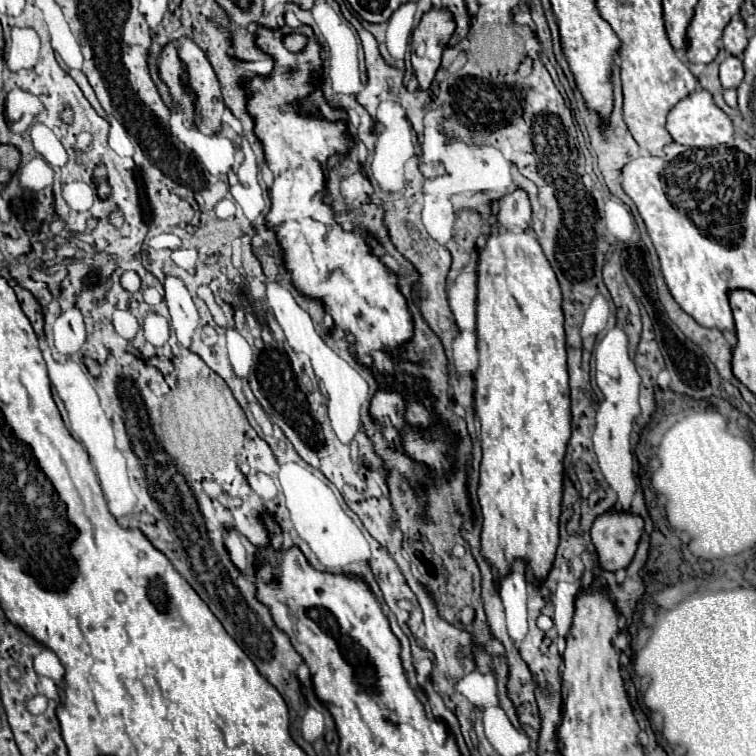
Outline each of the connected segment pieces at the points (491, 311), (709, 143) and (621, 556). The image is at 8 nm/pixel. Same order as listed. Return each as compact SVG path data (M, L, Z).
M517 188L515 192L511 194L505 194L497 200L491 200L491 206L497 208L497 228L501 226L505 232L493 232L487 236L485 240L485 246L479 250L479 262L477 262L477 350L479 350L479 368L475 372L475 414L479 416L481 420L481 444L483 444L483 460L481 460L481 478L479 478L479 504L481 504L481 512L483 512L483 532L481 532L481 552L483 556L491 562L491 566L497 570L497 576L503 576L509 572L511 564L521 558L529 570L539 578L543 580L553 564L553 558L555 558L555 550L557 550L557 544L559 544L559 514L561 514L561 496L563 496L563 456L565 456L565 448L567 448L567 442L571 438L571 404L569 404L569 376L567 376L567 356L565 356L565 330L563 330L563 310L561 310L561 288L559 288L559 282L555 278L555 272L553 268L549 266L543 250L541 250L541 244L539 240L535 238L531 230L531 202L529 202L529 194L523 190L523 188Z
M697 90L683 98L681 102L677 102L667 116L667 130L677 144L693 148L716 148L719 145L730 147L733 144L733 124L729 116L713 102L707 90Z
M603 512L593 528L591 528L591 540L597 548L599 562L607 570L619 570L631 564L641 534L643 534L643 518L633 512Z

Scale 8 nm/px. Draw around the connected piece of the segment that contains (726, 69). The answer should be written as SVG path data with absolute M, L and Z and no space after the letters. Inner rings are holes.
M727 56L725 62L721 64L721 84L725 90L737 88L743 80L743 64L735 56Z

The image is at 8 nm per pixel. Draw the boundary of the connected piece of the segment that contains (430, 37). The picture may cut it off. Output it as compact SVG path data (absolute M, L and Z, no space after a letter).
M431 8L423 14L411 36L411 62L419 88L427 90L441 66L441 54L455 32L455 18L447 8Z

